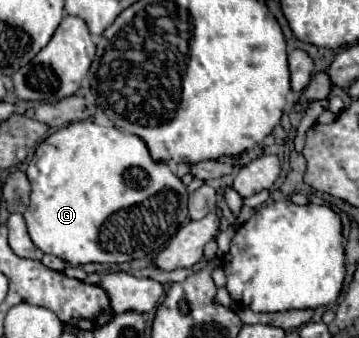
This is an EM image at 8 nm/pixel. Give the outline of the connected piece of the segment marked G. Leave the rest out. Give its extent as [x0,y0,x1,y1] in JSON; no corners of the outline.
[25,109,187,265]

